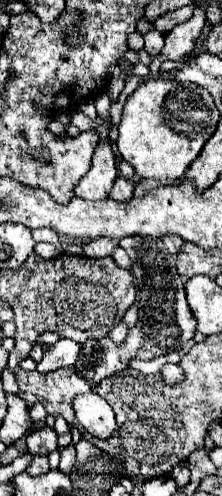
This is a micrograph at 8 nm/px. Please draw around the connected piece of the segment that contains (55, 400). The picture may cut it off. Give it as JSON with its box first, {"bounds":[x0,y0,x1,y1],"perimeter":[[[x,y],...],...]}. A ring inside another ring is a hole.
{"bounds":[16,368,88,426],"perimeter":[[[58,368],[56,372],[26,372],[26,370],[18,370],[16,372],[16,380],[18,380],[18,386],[22,392],[32,392],[38,402],[46,408],[48,414],[52,416],[62,416],[68,424],[72,426],[78,426],[74,410],[72,410],[72,398],[76,394],[80,394],[80,384],[88,384],[74,368]]]}

